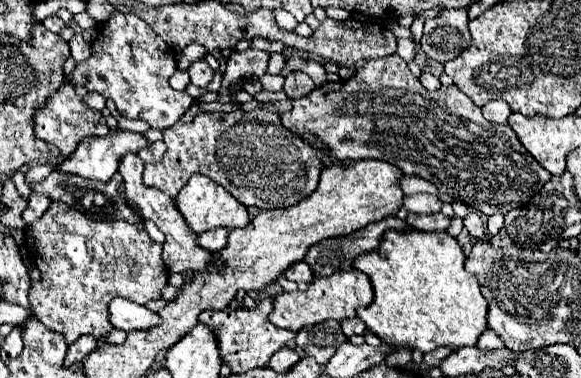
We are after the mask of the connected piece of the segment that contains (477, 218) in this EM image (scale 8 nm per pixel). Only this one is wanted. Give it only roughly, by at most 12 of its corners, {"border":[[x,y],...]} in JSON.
{"border":[[477,211],[463,219],[467,229],[475,239],[485,235],[481,215]]}

